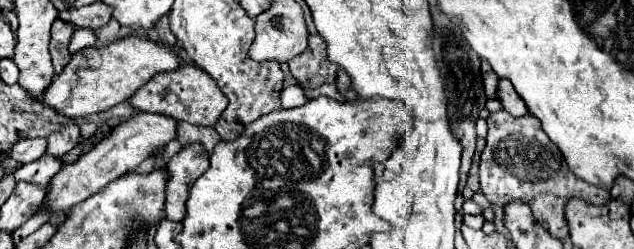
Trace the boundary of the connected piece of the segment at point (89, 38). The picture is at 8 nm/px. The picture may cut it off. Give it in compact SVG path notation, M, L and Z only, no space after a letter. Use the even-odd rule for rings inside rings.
M78 29L72 35L72 41L68 45L68 51L70 53L78 53L80 49L94 45L94 41L96 41L96 37L94 37L94 31L92 29Z

